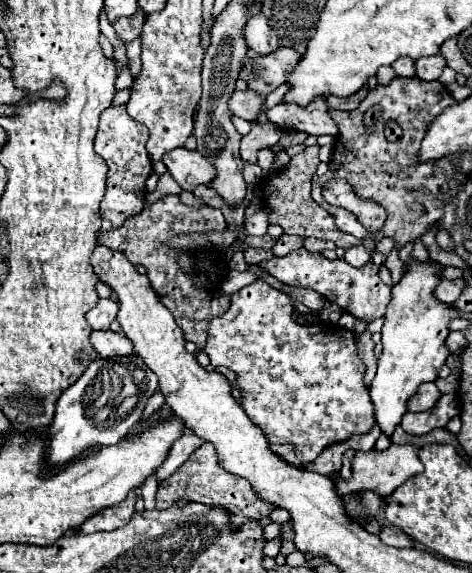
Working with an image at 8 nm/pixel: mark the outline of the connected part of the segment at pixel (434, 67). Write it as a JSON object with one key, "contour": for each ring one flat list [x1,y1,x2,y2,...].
{"contour":[[433,54,433,56,425,56,419,58,415,62,415,70,417,70,417,78,421,80,437,80,441,76,441,72,445,70,447,60,441,54]]}

